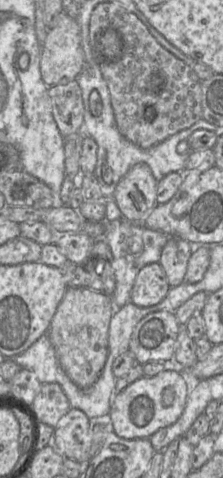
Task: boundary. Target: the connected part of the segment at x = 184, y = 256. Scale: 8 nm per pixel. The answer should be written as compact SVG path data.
M169 237L162 249L159 263L161 264L170 287L184 282L188 260L195 251L195 246L187 240Z

